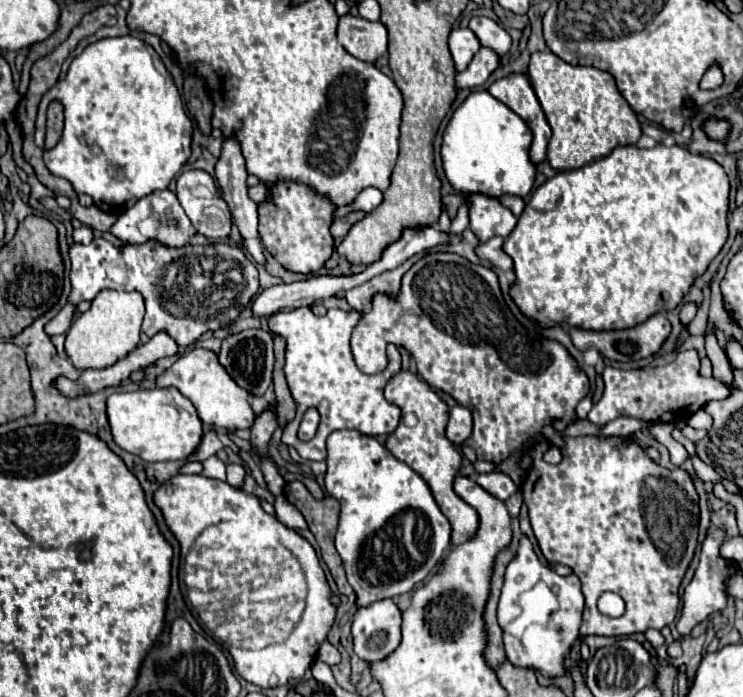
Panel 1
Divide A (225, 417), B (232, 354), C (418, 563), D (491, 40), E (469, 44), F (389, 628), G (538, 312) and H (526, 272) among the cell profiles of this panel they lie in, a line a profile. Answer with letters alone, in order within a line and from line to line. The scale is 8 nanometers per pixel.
A
B
C
D
E
F
G H

